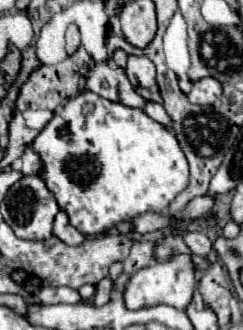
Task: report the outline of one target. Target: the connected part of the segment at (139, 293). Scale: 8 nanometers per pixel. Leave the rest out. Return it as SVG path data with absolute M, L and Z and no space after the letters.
M173 255L163 263L143 267L129 279L125 287L125 305L129 309L141 309L147 305L165 303L175 309L185 309L191 303L195 289L197 289L197 279L195 279L195 265L191 261L191 255Z

